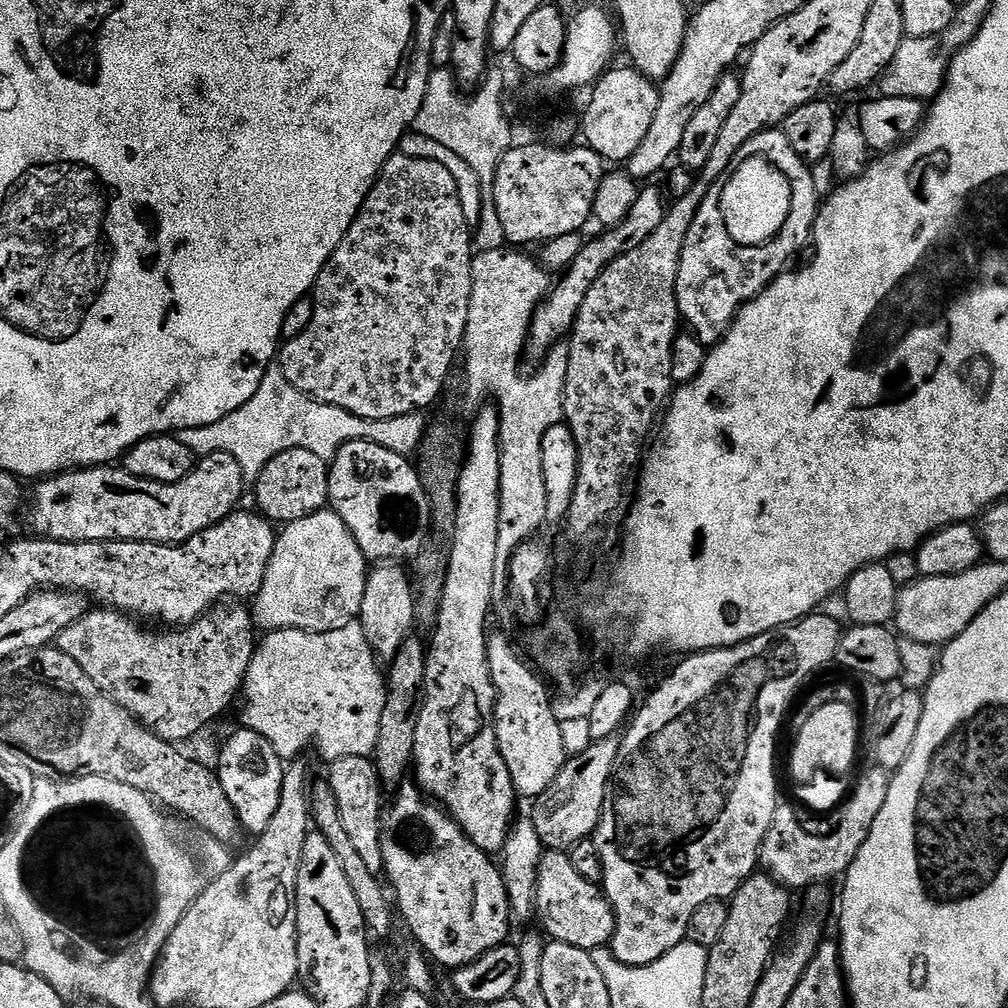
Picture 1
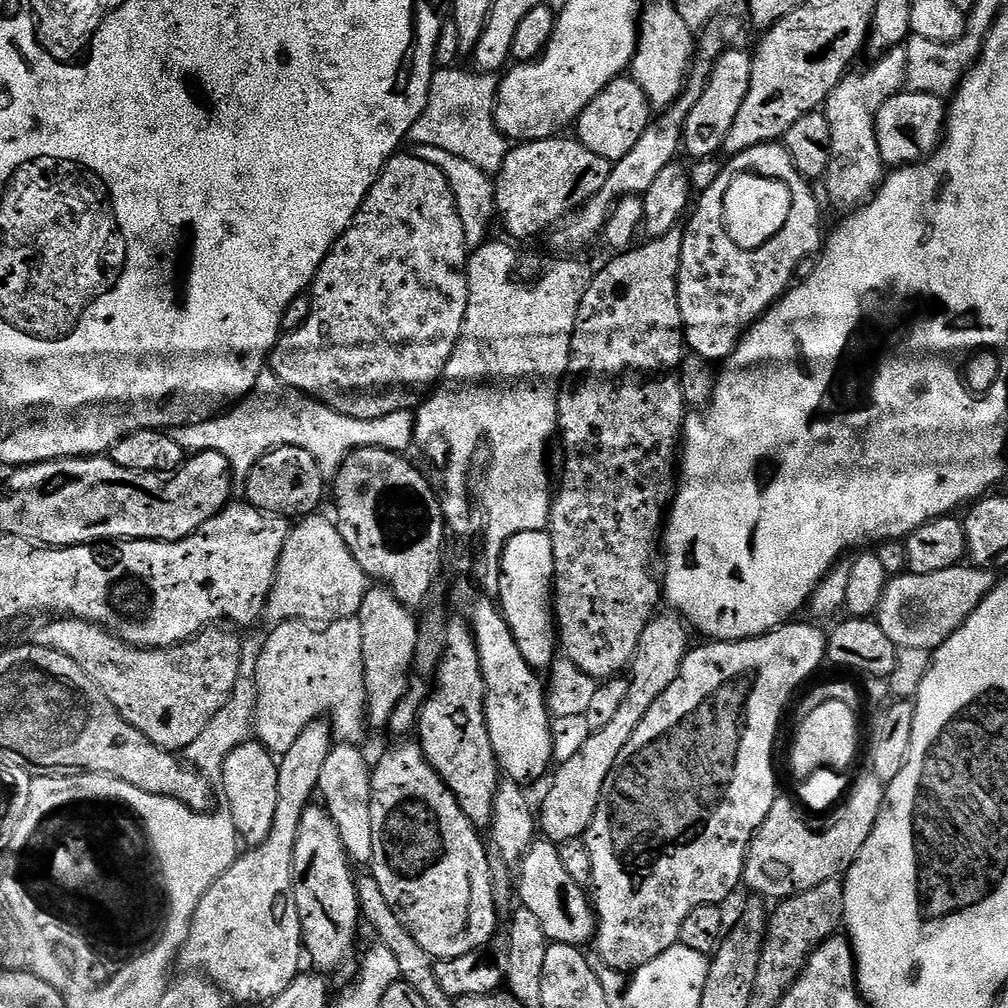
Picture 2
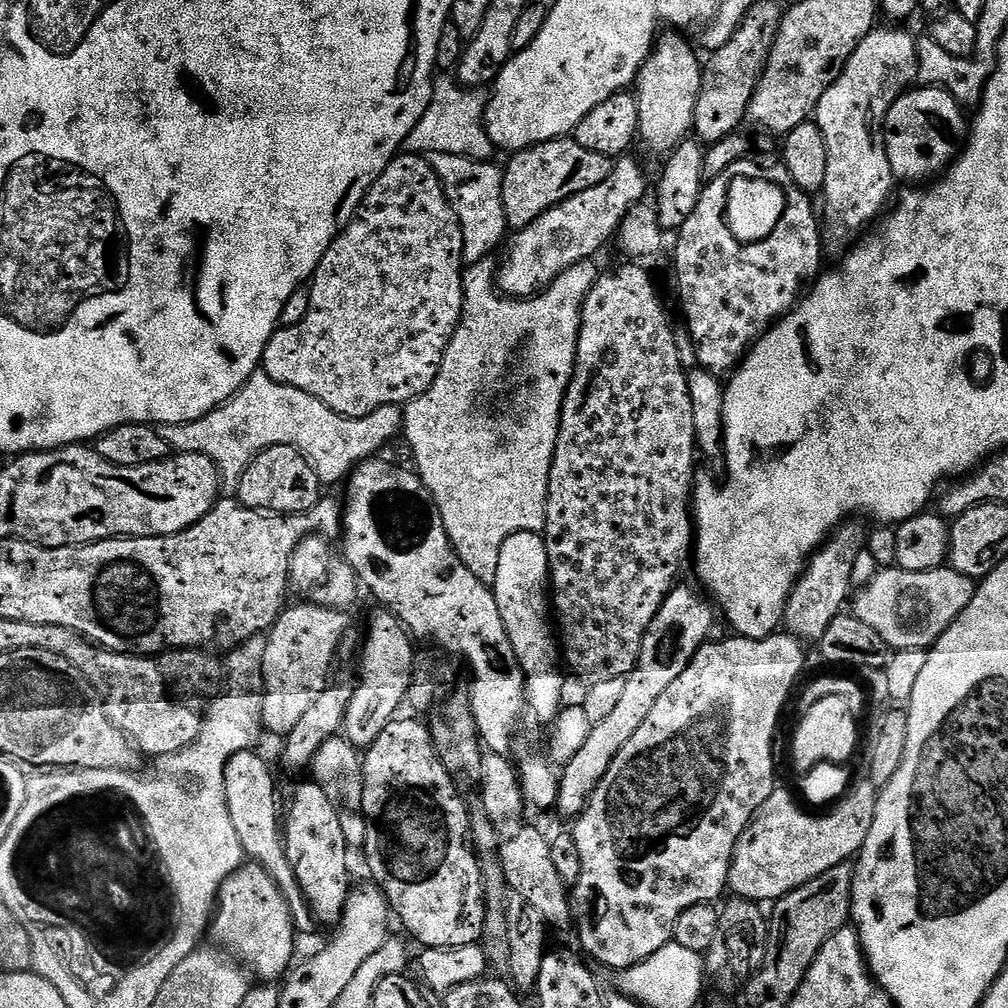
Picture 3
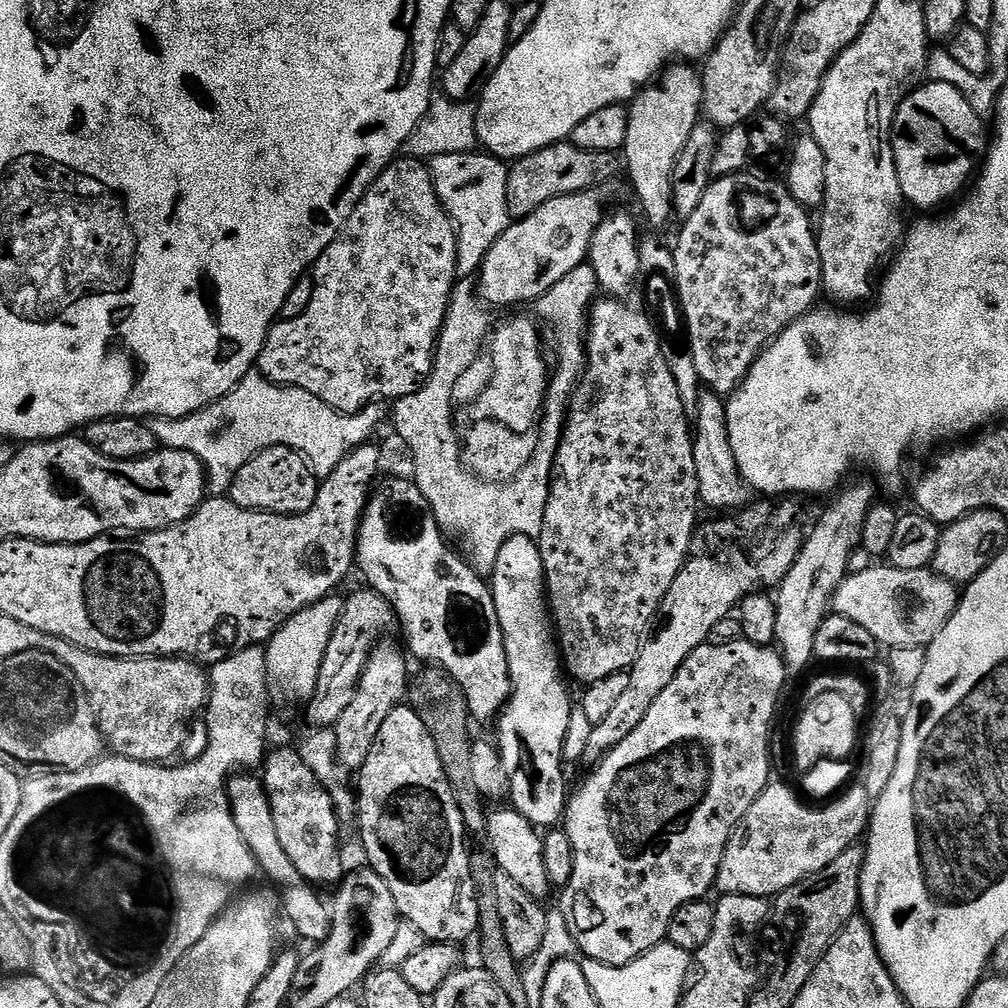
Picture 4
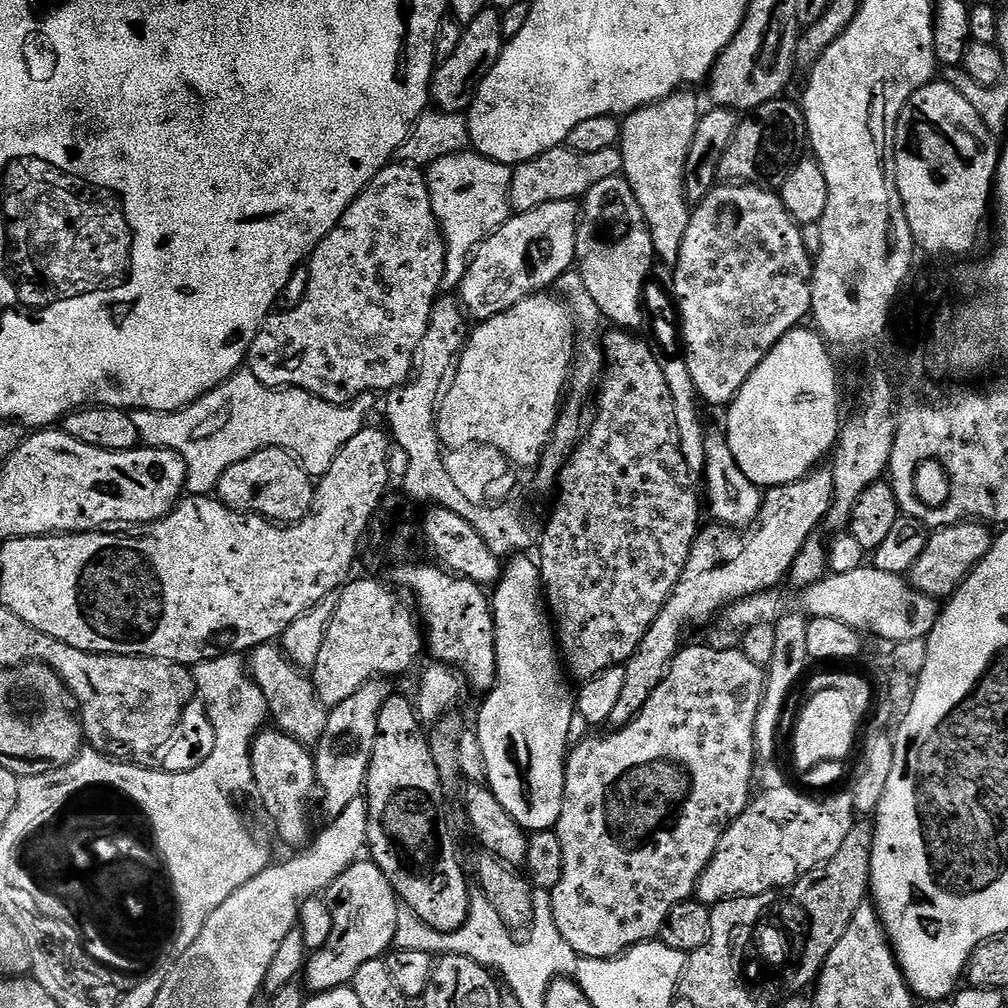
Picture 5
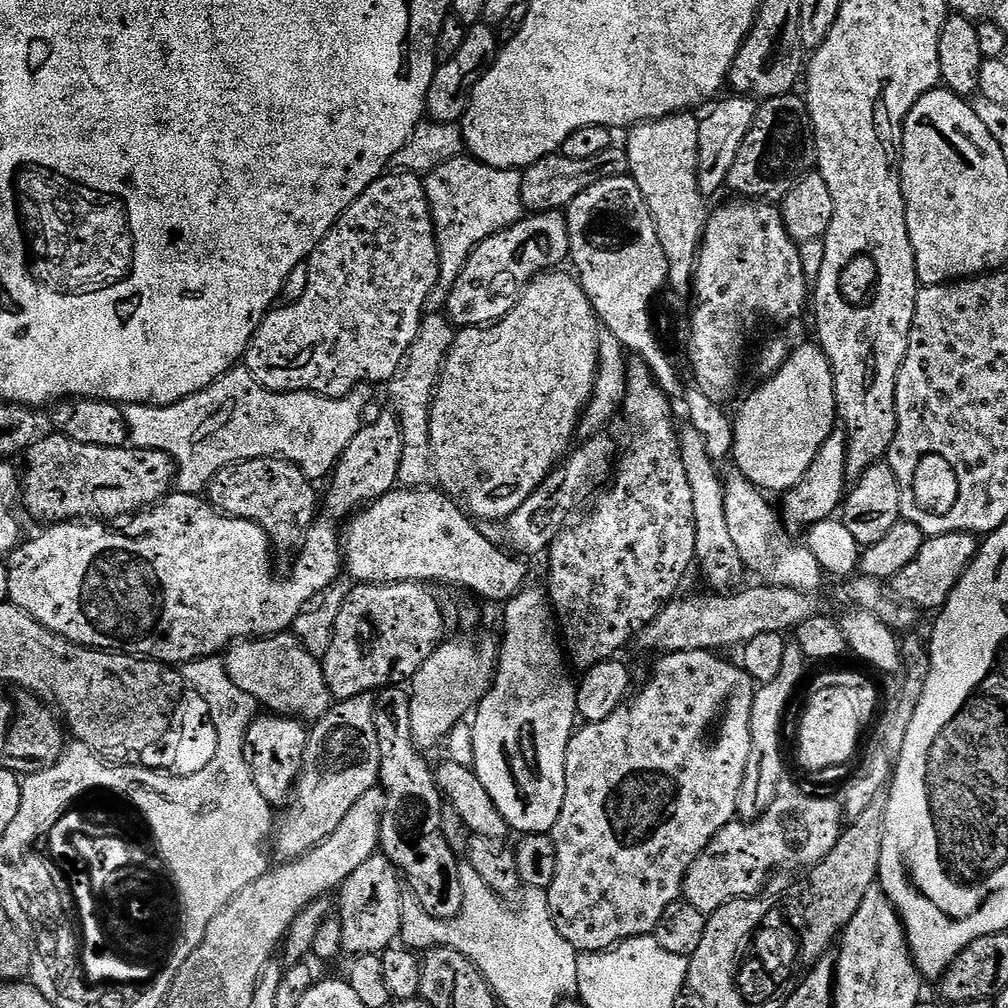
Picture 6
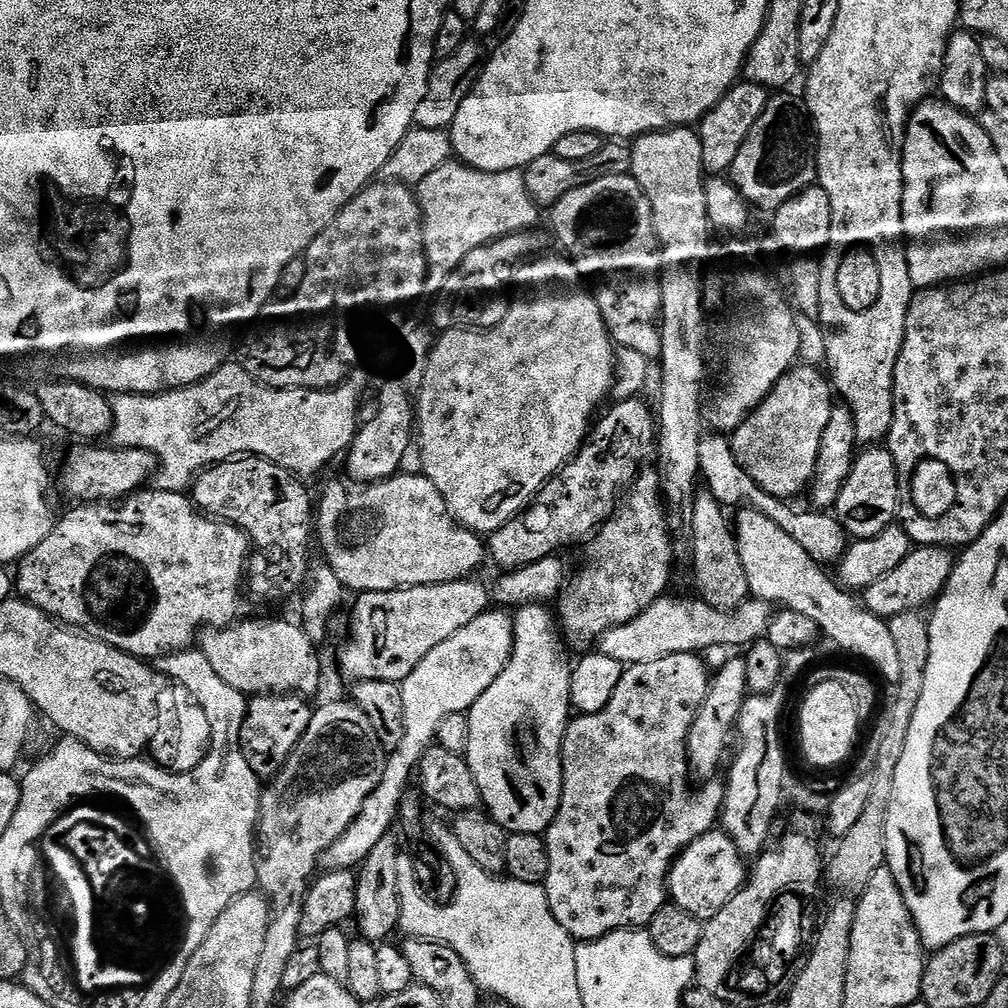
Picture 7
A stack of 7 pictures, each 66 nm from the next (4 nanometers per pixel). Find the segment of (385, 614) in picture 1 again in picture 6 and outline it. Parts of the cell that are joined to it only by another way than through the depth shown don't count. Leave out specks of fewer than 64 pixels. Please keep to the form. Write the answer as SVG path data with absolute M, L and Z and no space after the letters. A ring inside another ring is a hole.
M371 695L355 696L349 700L333 703L321 720L311 725L308 734L308 745L304 755L304 765L300 776L296 779L295 789L283 809L284 812L275 817L274 831L270 837L270 848L277 861L287 862L305 856L314 850L323 840L328 840L342 826L342 818L350 814L354 802L366 794L366 790L377 787L380 779L380 747L378 746L378 730L374 718L374 699Z

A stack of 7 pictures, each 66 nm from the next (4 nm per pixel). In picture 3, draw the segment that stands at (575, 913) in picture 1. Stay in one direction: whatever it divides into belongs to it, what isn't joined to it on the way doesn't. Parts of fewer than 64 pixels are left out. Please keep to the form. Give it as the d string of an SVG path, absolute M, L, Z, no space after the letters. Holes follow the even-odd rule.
M520 828L512 837L505 839L500 846L502 868L506 882L515 895L526 898L538 914L553 929L564 928L573 923L572 901L569 885L562 882L558 869L554 866L554 858L550 858L550 843L536 828Z

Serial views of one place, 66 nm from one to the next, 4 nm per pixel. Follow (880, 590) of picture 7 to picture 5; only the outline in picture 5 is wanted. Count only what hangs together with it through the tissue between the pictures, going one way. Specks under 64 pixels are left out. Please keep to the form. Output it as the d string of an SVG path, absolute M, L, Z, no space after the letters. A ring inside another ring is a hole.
M965 522L952 524L948 528L935 529L929 535L926 550L922 550L918 562L914 562L910 582L927 596L951 597L952 593L960 587L961 582L971 574L973 568L984 561L993 539L993 529L984 522Z

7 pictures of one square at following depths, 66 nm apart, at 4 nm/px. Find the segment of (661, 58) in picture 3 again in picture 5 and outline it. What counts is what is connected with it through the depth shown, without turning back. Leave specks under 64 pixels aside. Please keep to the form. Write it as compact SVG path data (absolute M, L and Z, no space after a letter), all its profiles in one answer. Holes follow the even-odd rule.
M681 90L665 100L647 104L637 112L628 113L620 125L618 147L624 159L622 175L630 182L630 190L634 190L638 206L642 206L657 257L661 261L664 259L668 266L678 262L686 228L690 226L692 217L684 175L686 158L694 142L694 130L698 130L702 115L702 107L692 92L695 91Z

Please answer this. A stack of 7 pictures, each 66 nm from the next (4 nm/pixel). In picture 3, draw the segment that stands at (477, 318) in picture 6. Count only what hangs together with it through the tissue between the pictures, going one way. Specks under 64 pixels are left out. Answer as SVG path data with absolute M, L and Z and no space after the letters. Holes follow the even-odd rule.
M632 154L619 157L613 163L610 178L606 178L606 182L598 182L598 186L590 186L590 190L582 190L582 194L566 198L511 237L512 245L510 240L504 261L501 259L498 264L500 291L513 298L537 296L570 266L593 259L597 255L595 252L607 240L611 241L615 237L622 218L647 197L644 196L647 192L649 195L650 180L648 184L643 166Z

